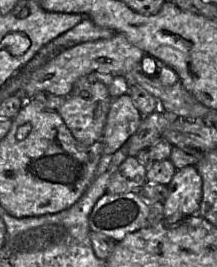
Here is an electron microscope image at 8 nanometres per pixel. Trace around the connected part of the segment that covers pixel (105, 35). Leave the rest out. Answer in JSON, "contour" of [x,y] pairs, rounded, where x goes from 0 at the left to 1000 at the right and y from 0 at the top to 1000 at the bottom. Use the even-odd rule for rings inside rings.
{"contour":[[[396,67],[346,101],[203,169],[171,199],[180,206],[244,210],[263,195],[392,157],[512,146],[535,120],[512,109],[456,101]]]}

